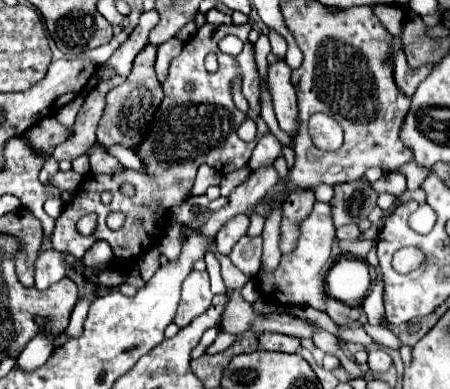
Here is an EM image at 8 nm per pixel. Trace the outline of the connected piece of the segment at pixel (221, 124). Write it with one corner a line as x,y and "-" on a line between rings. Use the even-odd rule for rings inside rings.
206,22
182,48
182,52
172,60
168,78
162,84
164,90
164,100
158,106
158,112
154,114
154,120
150,122
148,132
142,138
142,144
138,144
136,154
142,160
142,170
132,170
124,168
122,172
116,174
88,174
80,186
80,194
64,206
64,212
60,218
56,218
56,226
52,232
52,248
58,252
68,252
74,258
82,258
86,250
100,238
104,238
112,246
112,254
118,266
112,266
116,272
122,266
128,266
136,262
150,246
152,242
160,240
160,234
164,226
168,224
168,214
174,206
182,204
186,198
190,198
190,188
194,186
196,170
200,164
210,164
212,168
218,168
218,172
228,164
228,172
234,168
244,166
250,160
250,154
258,142
260,136
268,132
266,122
260,116
260,90
258,90
258,74
256,74
256,64
254,64
254,48
248,42
248,32
252,30
250,24
220,24
218,28
210,22
-
234,34
244,42
244,48
238,56
224,54
218,48
218,42
-
202,52
216,52
219,63
216,74
208,74
204,68
204,58
206,54
-
236,74
244,76
242,92
244,98
248,100
248,116
254,118
258,124
258,134
256,140
244,142
236,136
236,128
244,120
244,112
236,108
230,96
230,82
-
192,84
192,90
188,92
186,86
-
130,182
136,186
134,196
122,196
120,194
120,184
-
104,190
112,192
112,202
110,206
102,204
100,194
-
112,210
120,210
126,214
126,224
112,232
106,226
106,216
-
96,212
98,214
98,226
94,234
84,236
76,230
76,224
80,218
86,214

